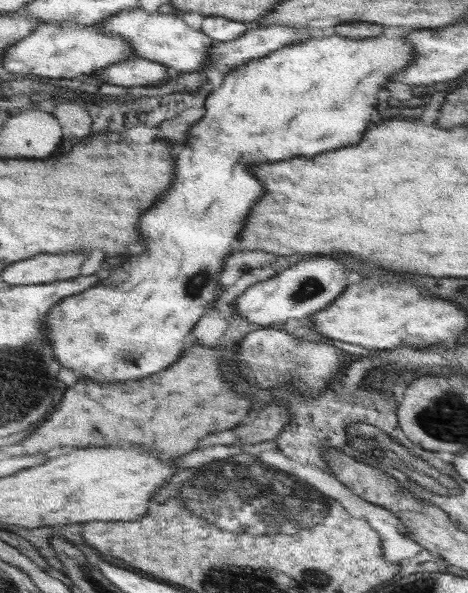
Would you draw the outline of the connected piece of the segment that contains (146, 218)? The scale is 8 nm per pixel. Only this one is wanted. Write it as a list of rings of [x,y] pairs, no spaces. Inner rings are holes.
[[[332,35],[326,38],[309,36],[308,39],[304,39],[300,43],[282,47],[280,50],[274,51],[273,54],[248,62],[226,74],[220,88],[213,90],[206,98],[206,115],[203,115],[198,123],[190,127],[189,133],[187,133],[188,138],[179,146],[182,149],[178,149],[180,151],[178,153],[178,183],[174,183],[174,187],[170,187],[170,191],[166,193],[166,199],[162,199],[162,203],[158,203],[158,207],[152,207],[150,211],[146,211],[146,215],[142,215],[142,239],[150,239],[150,241],[142,241],[144,243],[142,255],[130,257],[122,265],[122,271],[128,271],[122,277],[124,281],[122,283],[116,281],[112,285],[98,285],[98,287],[94,286],[84,290],[81,294],[66,298],[66,301],[62,301],[50,313],[48,338],[54,339],[58,359],[70,369],[80,369],[82,377],[102,381],[102,383],[142,379],[142,377],[148,377],[152,373],[164,371],[174,361],[178,362],[178,357],[184,353],[186,337],[192,333],[194,325],[206,313],[206,305],[210,305],[221,293],[218,290],[218,283],[220,283],[220,277],[222,271],[224,271],[224,263],[232,253],[232,245],[238,241],[238,233],[242,231],[246,217],[250,215],[250,211],[258,203],[258,199],[266,193],[266,187],[258,185],[258,179],[252,175],[252,167],[258,165],[258,163],[286,161],[286,159],[292,159],[292,157],[300,157],[300,155],[314,157],[316,153],[324,153],[324,151],[332,151],[332,149],[338,149],[338,147],[358,143],[362,139],[368,123],[370,123],[370,113],[372,113],[372,105],[376,103],[378,89],[382,89],[382,85],[388,81],[390,75],[398,74],[400,70],[409,67],[409,63],[413,63],[413,55],[416,55],[413,49],[414,47],[410,47],[410,41],[404,37],[388,38],[385,35],[378,35],[378,37],[368,39],[350,39],[340,35]]]

